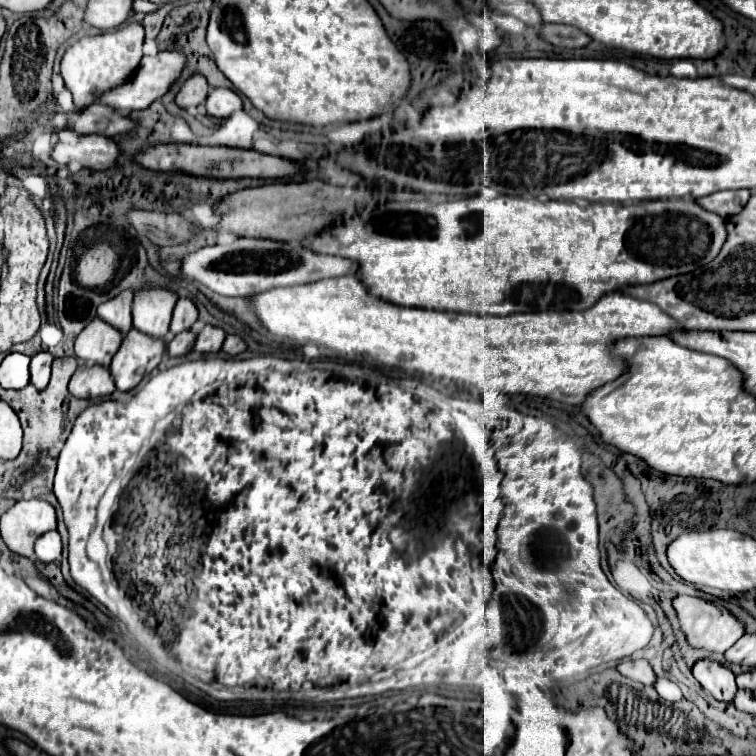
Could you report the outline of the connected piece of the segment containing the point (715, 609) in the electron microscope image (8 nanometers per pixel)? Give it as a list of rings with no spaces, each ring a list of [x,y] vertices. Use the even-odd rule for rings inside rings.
[[[680,594],[674,598],[674,608],[678,612],[682,632],[686,634],[688,642],[694,648],[704,648],[704,650],[712,650],[712,652],[726,652],[730,646],[734,646],[734,642],[738,642],[746,634],[744,622],[738,620],[726,606],[722,606],[718,602]]]

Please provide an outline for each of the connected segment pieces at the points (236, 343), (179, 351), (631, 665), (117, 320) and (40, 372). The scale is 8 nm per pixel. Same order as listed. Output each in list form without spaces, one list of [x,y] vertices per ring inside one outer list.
[[[230,334],[230,336],[224,340],[222,350],[224,350],[226,354],[230,354],[230,356],[236,356],[236,354],[240,354],[240,352],[246,350],[246,342],[244,342],[240,336]]]
[[[192,330],[176,334],[168,342],[168,356],[184,356],[186,352],[190,352],[194,348],[194,342],[196,342],[196,334]]]
[[[622,660],[616,670],[626,676],[626,678],[632,678],[636,682],[642,682],[646,686],[652,686],[654,680],[656,680],[656,674],[652,670],[652,666],[646,662],[646,660]]]
[[[124,290],[118,296],[114,296],[112,300],[104,302],[102,306],[98,306],[98,316],[102,320],[106,320],[108,324],[112,324],[114,328],[118,328],[120,332],[128,332],[132,328],[132,290]]]
[[[38,352],[36,356],[32,356],[32,364],[30,364],[30,382],[32,382],[38,390],[44,390],[44,388],[48,386],[52,360],[54,360],[54,356],[52,356],[50,352]]]

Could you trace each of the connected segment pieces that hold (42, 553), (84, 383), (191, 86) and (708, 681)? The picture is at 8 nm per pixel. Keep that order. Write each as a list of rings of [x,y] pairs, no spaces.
[[[46,532],[44,536],[38,538],[36,542],[36,558],[42,562],[54,562],[58,560],[62,554],[62,540],[60,534],[54,532]]]
[[[86,366],[84,370],[76,370],[72,380],[70,380],[70,392],[76,396],[76,398],[104,398],[108,394],[112,394],[116,390],[114,386],[114,380],[110,376],[110,370],[106,366]]]
[[[194,74],[194,76],[190,76],[190,78],[184,82],[184,86],[180,88],[180,92],[178,92],[178,96],[176,96],[176,104],[178,104],[180,108],[198,106],[198,104],[202,104],[202,102],[206,100],[208,90],[210,90],[210,86],[208,86],[206,78],[200,76],[200,74]]]
[[[698,660],[692,666],[692,674],[694,678],[702,684],[704,690],[708,690],[716,700],[720,702],[732,702],[734,694],[736,694],[736,682],[734,682],[734,674],[730,668],[722,666],[716,660]]]

